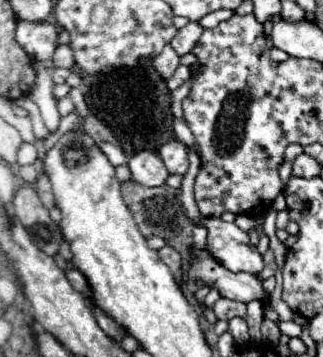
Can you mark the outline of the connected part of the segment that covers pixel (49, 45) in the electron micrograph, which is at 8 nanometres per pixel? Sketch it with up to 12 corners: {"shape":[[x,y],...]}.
{"shape":[[16,20],[16,42],[32,58],[50,60],[58,30]]}

